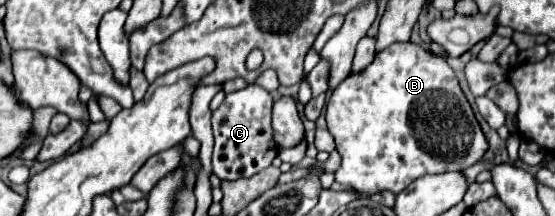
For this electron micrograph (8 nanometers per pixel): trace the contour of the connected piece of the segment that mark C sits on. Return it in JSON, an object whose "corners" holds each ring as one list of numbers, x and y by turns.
{"corners":[[252,83,240,91,228,93,222,105,212,113,212,129,214,129,214,155,212,155,212,171,220,179,240,179,252,177,258,171,266,169,276,157,278,149,272,143,272,95,260,85]]}

